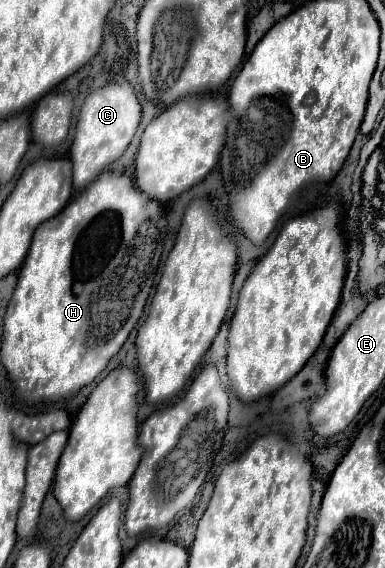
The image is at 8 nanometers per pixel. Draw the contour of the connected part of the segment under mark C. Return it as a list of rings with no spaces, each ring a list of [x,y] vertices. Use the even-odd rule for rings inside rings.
[[[128,82],[120,84],[110,84],[94,94],[90,94],[78,114],[76,122],[76,134],[74,134],[74,144],[70,148],[70,158],[72,158],[72,180],[74,188],[80,190],[94,182],[94,178],[112,162],[116,162],[122,152],[128,148],[132,142],[136,128],[140,124],[140,102],[134,94],[134,88]]]

